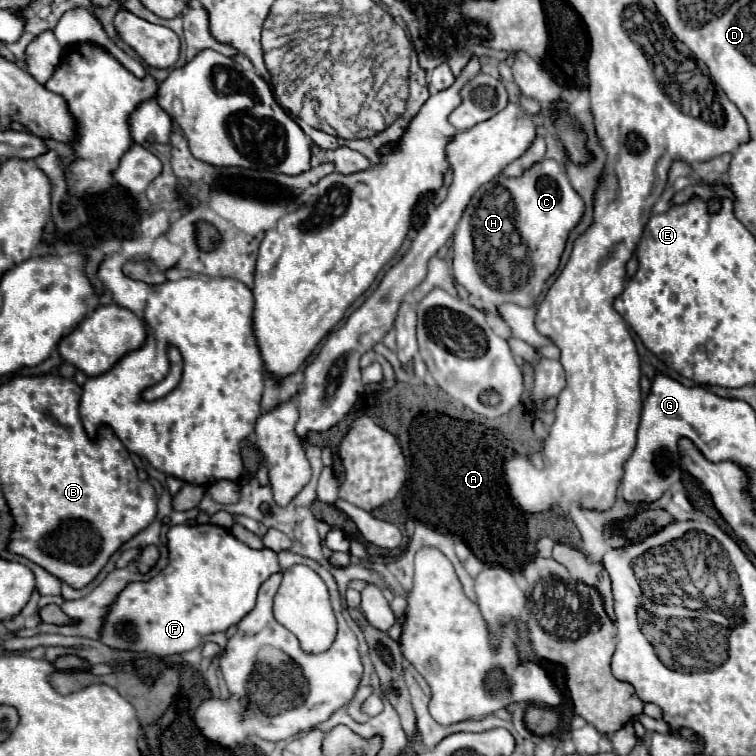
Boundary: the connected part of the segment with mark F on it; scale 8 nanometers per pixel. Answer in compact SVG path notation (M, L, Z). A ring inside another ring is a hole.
M174 525L168 531L168 551L170 563L162 569L160 575L148 583L130 583L116 603L110 607L110 613L102 627L102 641L116 649L140 651L156 657L186 653L198 647L204 635L226 631L230 625L236 625L246 613L252 611L258 587L272 573L280 571L276 553L270 549L254 551L242 541L238 541L228 529L218 525Z

